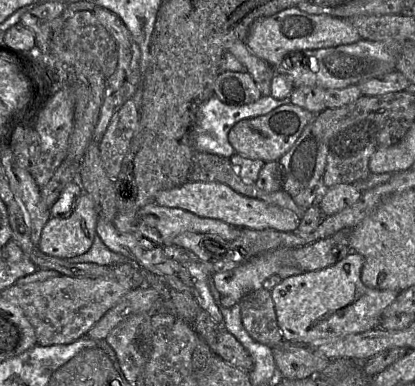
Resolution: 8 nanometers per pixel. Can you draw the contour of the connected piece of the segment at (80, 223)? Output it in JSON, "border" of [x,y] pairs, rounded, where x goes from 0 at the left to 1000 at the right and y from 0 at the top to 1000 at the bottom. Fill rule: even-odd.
{"border":[[[198,497],[169,562],[123,562],[113,573],[92,642],[113,661],[142,668],[173,668],[202,658],[222,637],[234,573],[222,508]]]}

